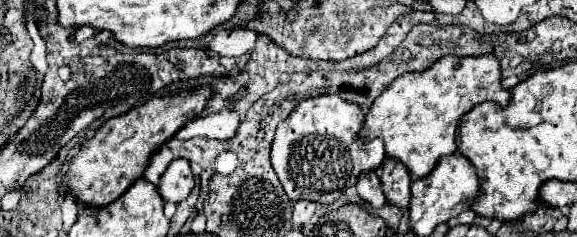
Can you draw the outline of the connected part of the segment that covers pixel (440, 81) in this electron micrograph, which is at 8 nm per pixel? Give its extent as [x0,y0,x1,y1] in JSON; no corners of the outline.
[358,56,510,178]

